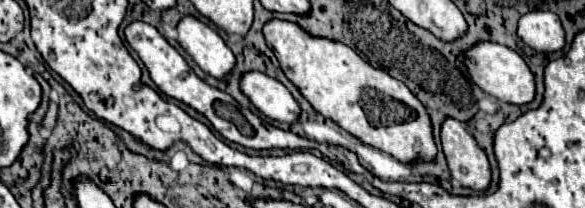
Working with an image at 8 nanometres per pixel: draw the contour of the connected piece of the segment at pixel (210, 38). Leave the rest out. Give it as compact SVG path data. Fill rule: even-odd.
M184 16L176 30L178 44L206 74L214 78L228 78L236 58L226 42L208 24L194 16Z

